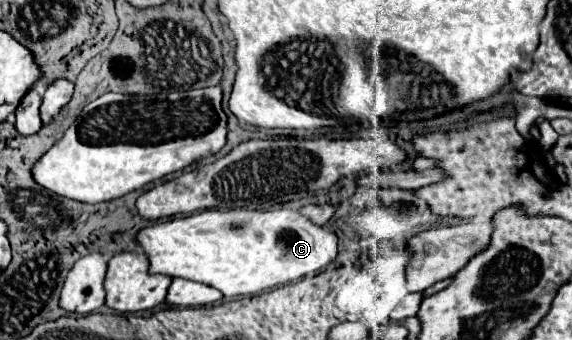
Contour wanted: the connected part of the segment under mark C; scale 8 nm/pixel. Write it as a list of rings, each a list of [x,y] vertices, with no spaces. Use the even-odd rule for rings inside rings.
[[[203,210],[185,218],[159,222],[139,232],[137,236],[143,252],[149,256],[153,274],[167,274],[173,278],[187,278],[209,284],[225,294],[225,298],[255,296],[273,288],[291,284],[329,266],[339,256],[339,238],[329,230],[315,226],[297,210]]]

